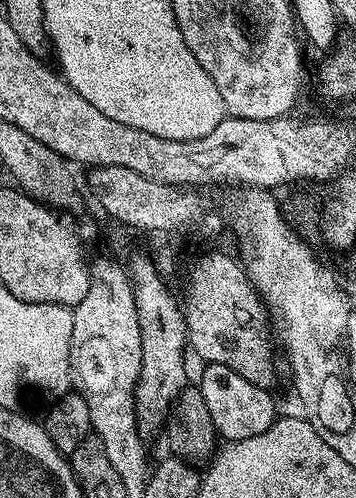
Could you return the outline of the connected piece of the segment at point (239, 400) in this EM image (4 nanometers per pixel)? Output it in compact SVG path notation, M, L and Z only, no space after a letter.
M209 364L205 369L200 389L204 404L208 404L217 437L226 442L235 442L255 438L260 436L260 432L268 432L270 425L276 421L275 395L264 388L256 388L256 384L244 380L244 376L232 372L232 368L224 368L224 364Z

